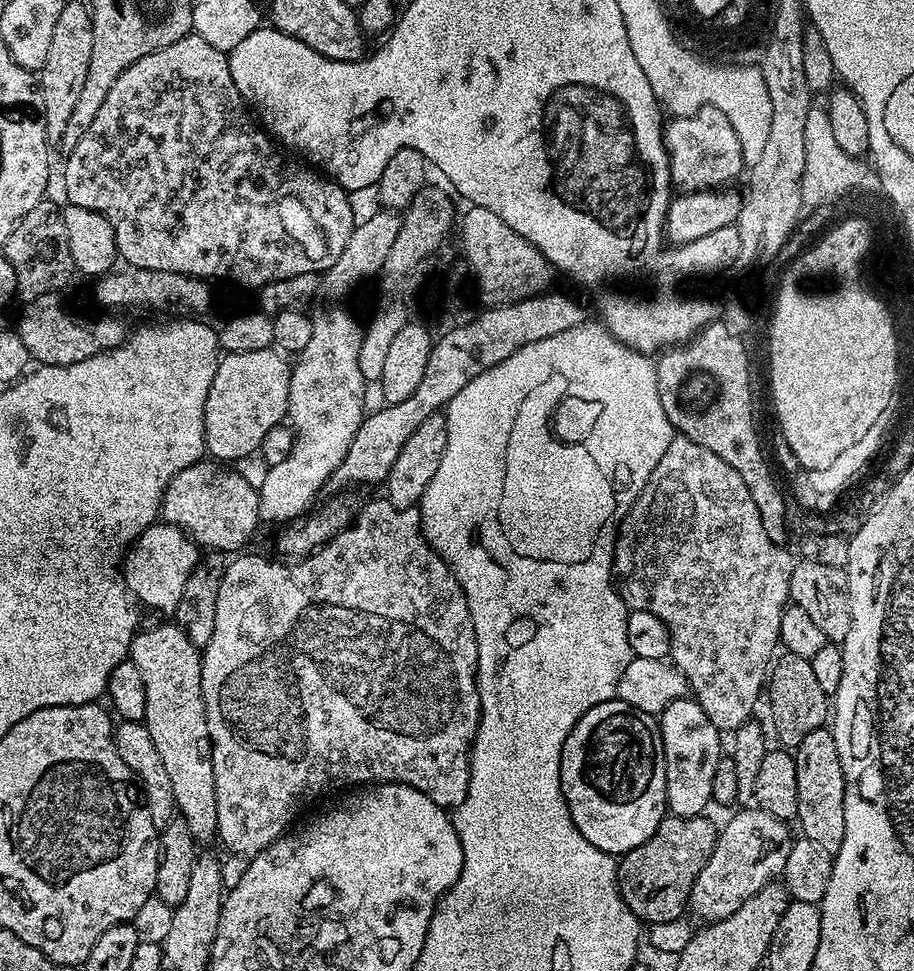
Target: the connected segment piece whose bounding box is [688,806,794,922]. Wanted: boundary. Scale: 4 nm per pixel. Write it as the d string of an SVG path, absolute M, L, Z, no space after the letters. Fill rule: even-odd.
M744 806L736 811L740 812L734 813L719 829L714 850L706 866L702 866L702 874L698 874L688 899L690 912L701 916L704 922L726 919L748 898L783 877L791 852L794 834L785 821L759 806Z

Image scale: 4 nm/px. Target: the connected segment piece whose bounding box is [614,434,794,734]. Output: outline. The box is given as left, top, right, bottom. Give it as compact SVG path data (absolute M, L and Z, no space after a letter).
M683 434L673 435L670 446L666 446L666 454L662 454L662 462L654 466L646 486L634 503L627 517L620 522L620 530L616 533L616 550L614 553L614 572L618 577L618 591L625 604L633 612L646 610L662 622L672 635L671 663L676 665L685 678L691 695L700 703L706 718L721 733L731 734L742 727L748 720L753 719L756 708L756 699L761 699L762 689L766 684L766 677L773 663L772 651L780 644L780 623L782 614L790 600L790 574L794 556L788 553L789 549L783 544L770 542L766 529L762 526L762 518L758 515L758 506L754 506L754 498L750 498L750 490L746 490L746 482L742 482L742 474L734 470L734 466L726 466L714 450L706 450L706 446L698 446L689 436Z

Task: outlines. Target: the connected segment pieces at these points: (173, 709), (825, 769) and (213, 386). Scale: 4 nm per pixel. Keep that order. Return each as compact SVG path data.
M170 622L160 624L157 628L148 628L145 632L144 629L137 631L132 640L130 658L138 666L138 670L142 670L142 682L146 682L146 714L142 723L150 730L150 738L154 738L154 747L158 754L162 754L166 774L170 782L174 782L176 811L197 841L204 842L211 836L213 839L218 822L218 798L212 761L212 739L208 733L208 719L202 694L201 649L191 644L190 638L179 624Z
M825 726L818 730L810 730L806 738L794 749L796 773L798 774L798 814L795 823L800 824L802 836L820 846L821 850L829 854L835 854L842 850L842 838L846 838L846 806L844 795L846 794L846 782L842 774L842 762L838 758L838 746L834 746L834 734L831 727Z
M275 347L250 350L250 354L230 352L221 355L214 382L210 382L210 394L206 398L204 411L204 447L209 457L220 462L232 462L228 460L240 460L251 452L253 455L266 438L266 434L270 434L270 430L287 417L292 369L289 361L283 359L285 357Z

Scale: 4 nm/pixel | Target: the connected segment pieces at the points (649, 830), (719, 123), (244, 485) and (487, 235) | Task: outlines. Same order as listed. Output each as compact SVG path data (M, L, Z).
M615 698L586 710L564 743L560 785L574 818L574 826L582 830L586 842L613 854L623 854L634 850L634 846L642 846L642 842L658 830L668 806L664 747L657 717L647 716L642 710Z
M706 107L689 116L669 119L664 128L668 150L668 175L671 183L680 187L681 193L720 190L731 180L741 179L746 165L743 160L742 142L734 132L725 114L716 108Z
M201 458L182 470L168 484L164 491L164 501L160 503L160 516L163 523L173 525L183 530L190 537L193 545L201 549L216 549L227 554L236 554L240 548L256 532L256 527L261 527L260 518L260 493L255 483L251 484L244 476L231 472L231 467L217 462L212 458Z
M475 206L467 210L469 212L465 214L464 221L463 216L459 221L458 232L460 228L460 240L464 243L462 256L472 268L474 288L480 291L481 305L522 302L531 296L545 295L553 287L552 265L541 252L536 251L534 245L522 238L522 234L510 230L510 226L506 226L506 222L490 210Z

